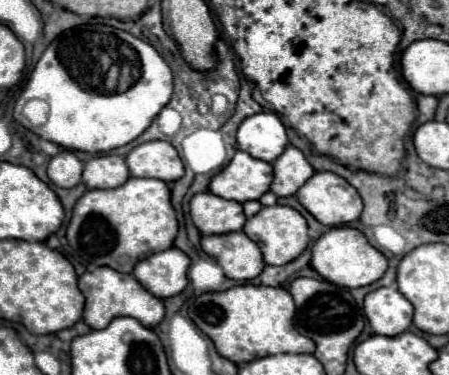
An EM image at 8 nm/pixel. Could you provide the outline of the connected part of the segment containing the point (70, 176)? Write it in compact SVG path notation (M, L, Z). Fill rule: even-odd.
M62 149L48 163L48 177L58 187L76 187L82 181L82 163L72 151Z

